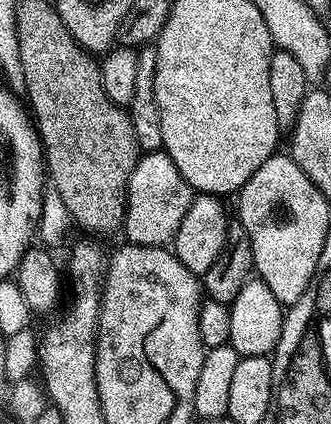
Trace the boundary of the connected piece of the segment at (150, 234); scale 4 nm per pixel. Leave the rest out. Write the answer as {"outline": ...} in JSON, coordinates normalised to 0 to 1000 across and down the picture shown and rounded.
{"outline":[[[483,354],[423,366],[384,441],[384,502],[369,533],[369,545],[384,547],[381,564],[426,580],[489,585],[514,578],[580,469],[583,446],[571,429],[559,429],[559,420],[547,420],[547,401],[535,401],[502,358]]]}

